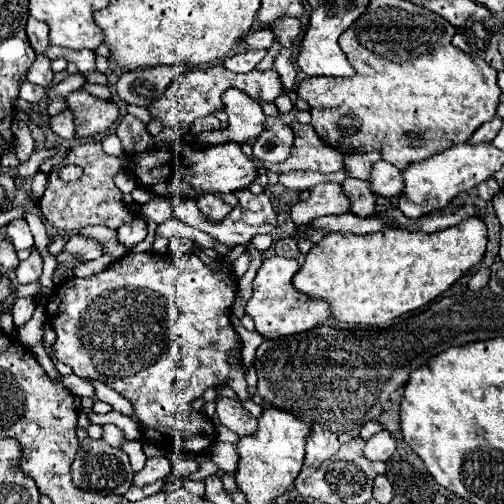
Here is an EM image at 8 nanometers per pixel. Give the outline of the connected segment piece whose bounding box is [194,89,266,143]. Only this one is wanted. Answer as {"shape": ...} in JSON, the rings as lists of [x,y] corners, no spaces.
{"shape":[[[230,89],[224,93],[224,111],[228,115],[228,127],[223,130],[205,131],[196,136],[196,141],[210,141],[210,143],[224,143],[226,139],[248,143],[256,141],[266,129],[266,115],[252,97],[244,97],[244,93],[236,93]]]}

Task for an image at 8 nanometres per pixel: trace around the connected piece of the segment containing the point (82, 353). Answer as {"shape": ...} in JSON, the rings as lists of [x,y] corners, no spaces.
{"shape":[[[128,253],[122,259],[116,259],[112,265],[108,265],[104,271],[90,275],[90,277],[68,277],[64,279],[60,285],[54,287],[54,293],[50,295],[48,303],[46,303],[46,317],[48,323],[52,325],[52,329],[56,331],[56,357],[70,365],[74,369],[76,375],[80,377],[92,377],[98,379],[106,385],[110,385],[116,393],[120,393],[124,399],[128,399],[134,407],[134,415],[132,421],[136,421],[142,429],[142,443],[152,443],[156,447],[160,447],[162,451],[184,451],[184,453],[206,453],[214,443],[216,443],[216,427],[210,421],[210,417],[206,413],[194,411],[192,409],[192,401],[202,397],[202,393],[208,387],[220,387],[228,381],[228,373],[230,373],[230,363],[228,357],[238,341],[238,335],[230,323],[230,313],[232,313],[232,303],[236,297],[236,287],[228,287],[226,279],[234,279],[234,267],[228,255],[220,255],[214,257],[212,263],[202,263],[196,255],[172,255],[172,253]]]}

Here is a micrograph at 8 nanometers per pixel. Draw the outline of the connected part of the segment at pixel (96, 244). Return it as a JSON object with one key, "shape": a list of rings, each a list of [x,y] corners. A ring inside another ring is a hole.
{"shape":[[[74,233],[74,235],[68,239],[64,251],[80,253],[80,255],[84,255],[84,259],[88,259],[88,261],[104,255],[104,247],[102,247],[100,241],[96,241],[96,239],[92,239],[92,237],[86,237],[86,235],[80,235],[80,233]]]}

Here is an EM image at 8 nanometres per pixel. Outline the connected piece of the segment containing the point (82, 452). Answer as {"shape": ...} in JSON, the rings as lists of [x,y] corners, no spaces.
{"shape":[[[86,437],[80,443],[80,449],[72,463],[72,481],[76,481],[80,489],[88,489],[94,493],[108,493],[108,495],[124,495],[132,485],[132,477],[134,471],[124,451],[112,449],[110,445],[104,445],[104,441],[90,439],[90,437]]]}

